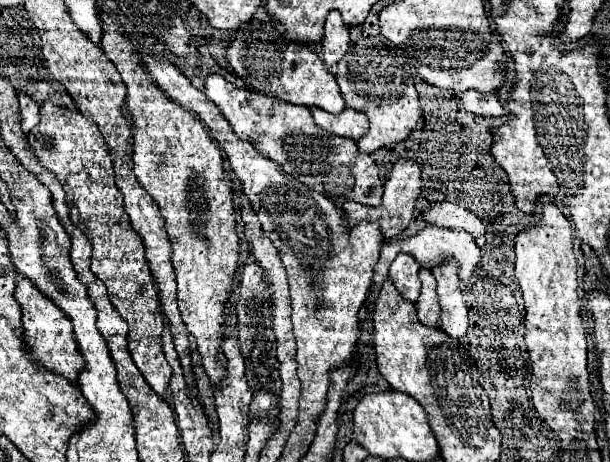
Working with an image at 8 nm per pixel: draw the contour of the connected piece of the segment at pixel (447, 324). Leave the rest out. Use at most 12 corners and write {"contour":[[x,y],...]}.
{"contour":[[454,261],[434,267],[442,307],[440,329],[460,339],[468,331],[468,305]]}

